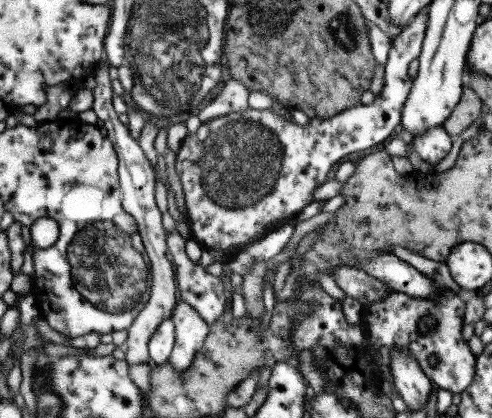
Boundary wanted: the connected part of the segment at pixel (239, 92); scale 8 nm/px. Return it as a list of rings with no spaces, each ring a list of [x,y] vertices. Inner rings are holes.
[[[238,80],[226,81],[218,96],[212,100],[205,100],[203,107],[197,113],[200,122],[208,122],[219,116],[226,116],[230,113],[236,113],[248,109],[248,100],[250,92],[246,86]]]

